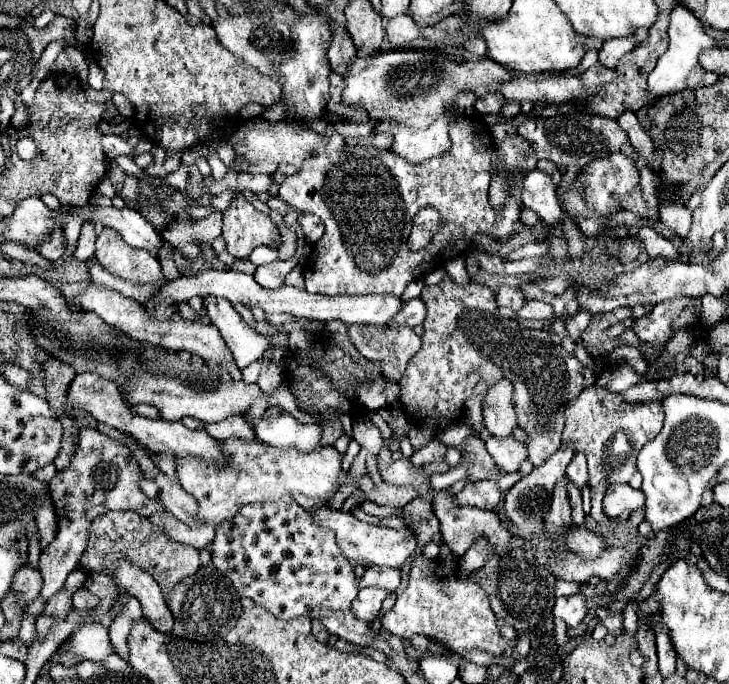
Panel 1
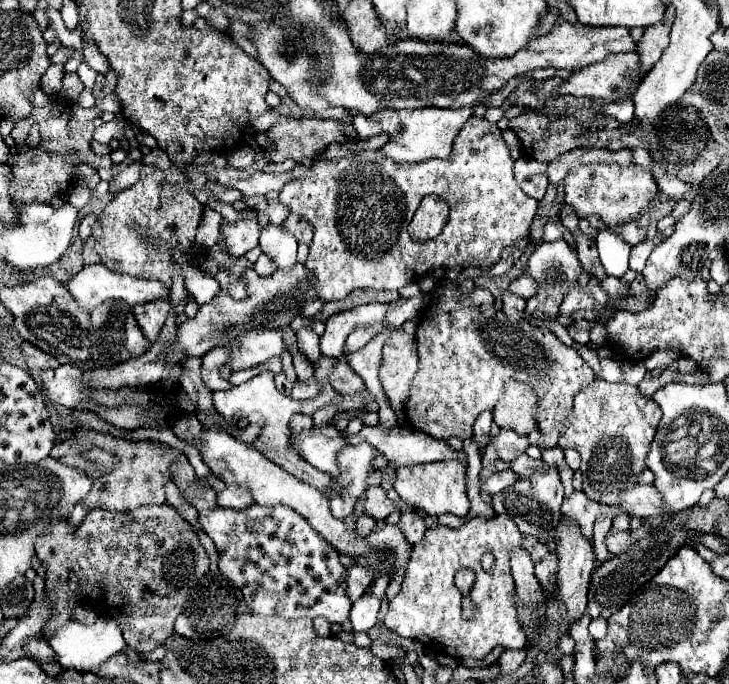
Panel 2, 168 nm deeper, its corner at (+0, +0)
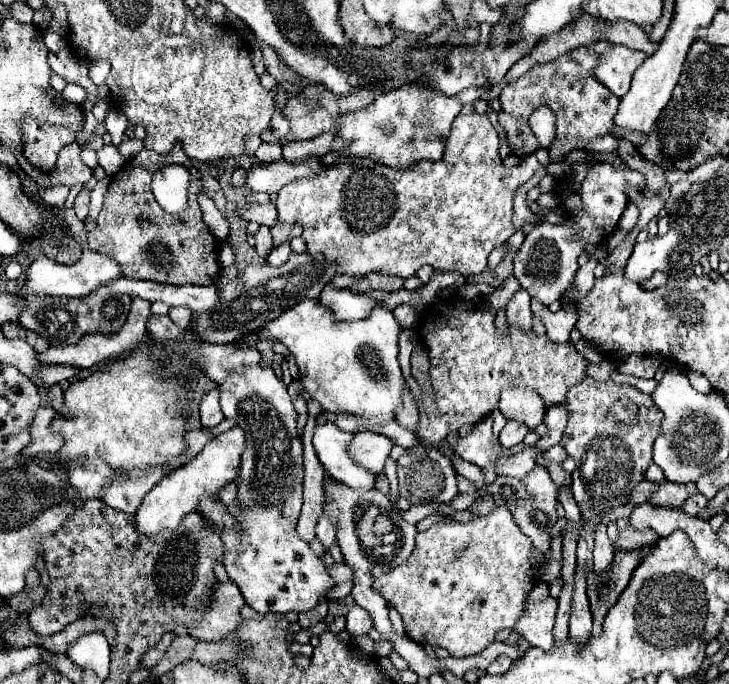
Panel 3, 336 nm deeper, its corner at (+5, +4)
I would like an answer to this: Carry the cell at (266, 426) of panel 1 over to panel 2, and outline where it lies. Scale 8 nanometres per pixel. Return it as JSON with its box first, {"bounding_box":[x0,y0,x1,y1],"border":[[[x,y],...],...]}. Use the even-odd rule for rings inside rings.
{"bounding_box":[289,426,347,476],"border":[[[313,426],[309,430],[301,430],[299,434],[291,432],[289,438],[291,442],[295,442],[301,458],[307,460],[311,466],[331,476],[339,474],[335,456],[343,446],[347,446],[347,442],[345,436],[335,426],[325,426],[325,428]]]}

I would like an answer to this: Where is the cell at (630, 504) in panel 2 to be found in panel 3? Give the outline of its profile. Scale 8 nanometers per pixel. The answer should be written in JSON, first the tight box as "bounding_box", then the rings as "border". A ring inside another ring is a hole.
{"bounding_box":[650,482,698,508],"border":[[[662,482],[662,484],[658,486],[658,490],[652,494],[650,502],[652,502],[654,506],[682,508],[682,504],[684,504],[688,498],[696,496],[696,494],[698,494],[698,488],[696,488],[694,482],[692,482],[692,484],[682,484],[682,486],[678,486],[676,482]]]}

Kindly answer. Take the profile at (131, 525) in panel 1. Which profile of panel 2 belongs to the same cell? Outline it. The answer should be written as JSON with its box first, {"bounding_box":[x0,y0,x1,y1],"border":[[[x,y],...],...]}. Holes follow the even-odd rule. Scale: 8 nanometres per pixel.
{"bounding_box":[35,504,209,654],"border":[[[167,504],[141,506],[133,512],[91,510],[77,530],[71,530],[65,520],[51,522],[47,534],[35,540],[35,554],[47,566],[45,592],[55,604],[49,626],[67,622],[83,598],[86,604],[94,598],[102,616],[107,612],[119,620],[127,646],[141,654],[173,634],[173,622],[189,590],[209,570],[209,558],[193,526]]]}

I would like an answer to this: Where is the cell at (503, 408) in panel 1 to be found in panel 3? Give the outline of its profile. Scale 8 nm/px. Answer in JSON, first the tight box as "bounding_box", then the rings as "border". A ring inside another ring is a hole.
{"bounding_box":[498,386,546,428],"border":[[[524,386],[504,388],[498,408],[504,414],[504,418],[518,420],[528,428],[536,428],[538,424],[542,424],[546,414],[546,404],[542,402],[542,396]]]}

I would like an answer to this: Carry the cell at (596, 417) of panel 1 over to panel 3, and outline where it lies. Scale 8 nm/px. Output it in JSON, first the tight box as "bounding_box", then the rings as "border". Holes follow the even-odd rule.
{"bounding_box":[562,378,664,514],"border":[[[584,378],[568,390],[568,412],[570,418],[562,436],[562,446],[568,456],[576,460],[576,470],[572,472],[572,492],[578,506],[600,514],[624,504],[632,488],[644,480],[644,474],[652,464],[652,446],[660,434],[664,414],[656,408],[650,394],[640,392],[630,384],[618,384],[612,380],[598,382],[594,378]]]}

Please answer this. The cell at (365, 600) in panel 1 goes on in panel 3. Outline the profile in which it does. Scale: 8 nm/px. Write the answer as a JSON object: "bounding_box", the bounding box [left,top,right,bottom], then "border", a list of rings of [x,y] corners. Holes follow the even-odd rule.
{"bounding_box":[346,606,372,638],"border":[[[352,606],[350,612],[346,614],[346,632],[352,638],[356,638],[356,636],[362,636],[362,634],[368,634],[370,630],[372,630],[370,614],[360,606]]]}

